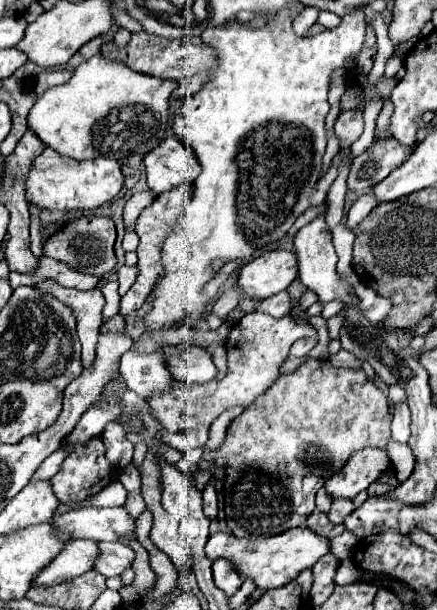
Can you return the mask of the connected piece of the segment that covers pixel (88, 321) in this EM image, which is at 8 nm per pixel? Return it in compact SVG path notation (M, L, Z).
M41 282L37 284L37 288L45 288L47 294L55 296L57 300L61 300L63 304L71 306L77 318L77 332L83 344L83 366L89 368L89 364L93 364L93 356L95 356L95 344L97 344L97 336L101 330L101 310L103 310L103 294L93 288L87 292L81 290L69 290L59 286L57 282Z

